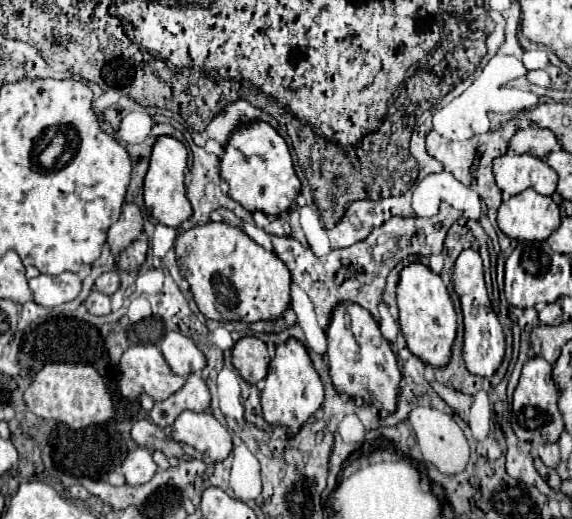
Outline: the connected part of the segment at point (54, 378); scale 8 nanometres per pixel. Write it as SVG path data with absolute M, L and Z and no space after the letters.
M45 364L23 394L25 404L39 418L51 418L67 424L73 430L87 428L91 424L103 424L115 416L113 396L107 390L105 380L91 364Z

